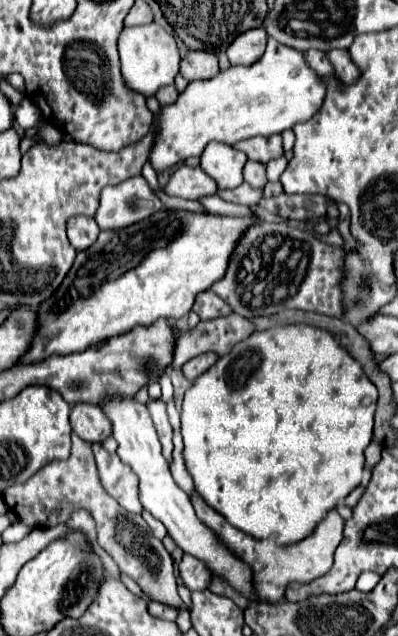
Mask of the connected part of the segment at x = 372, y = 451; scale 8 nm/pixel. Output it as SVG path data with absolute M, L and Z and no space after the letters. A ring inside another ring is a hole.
M372 440L370 446L366 448L366 466L368 466L368 468L374 468L374 464L380 460L380 452L382 452L380 442Z

